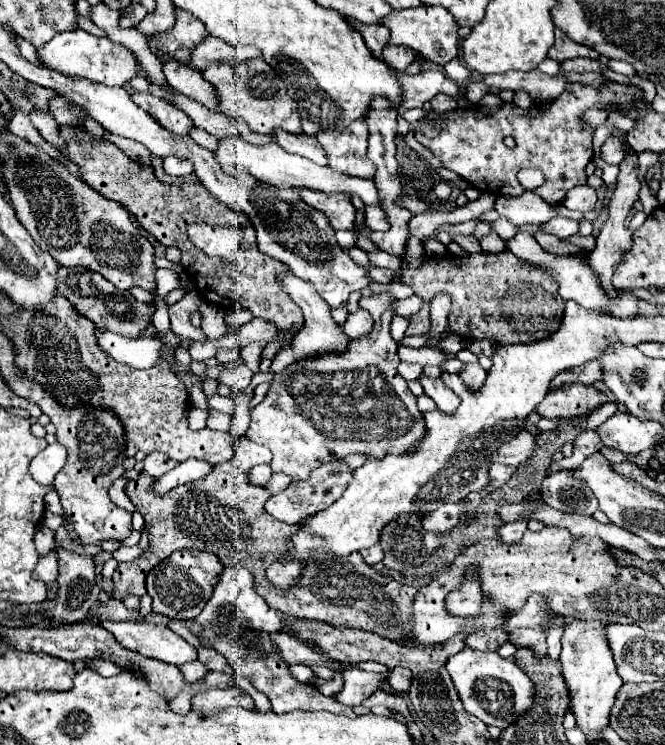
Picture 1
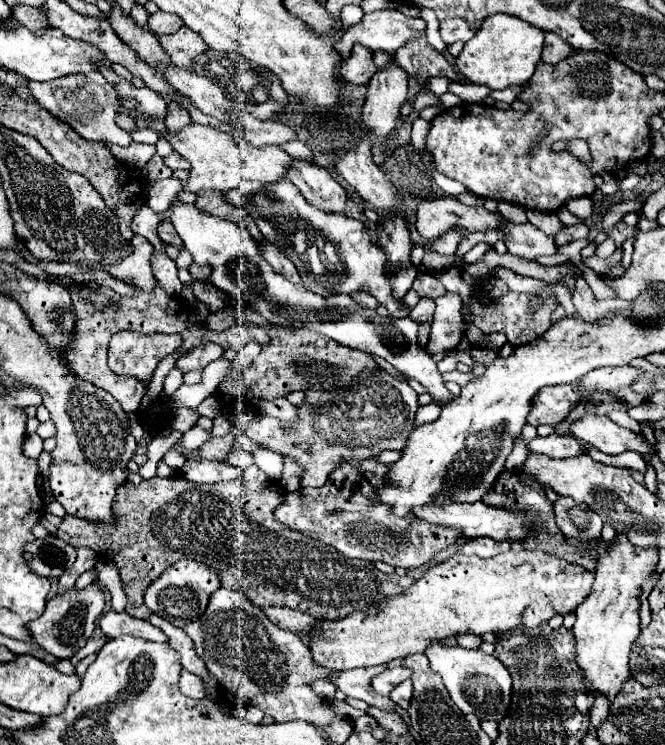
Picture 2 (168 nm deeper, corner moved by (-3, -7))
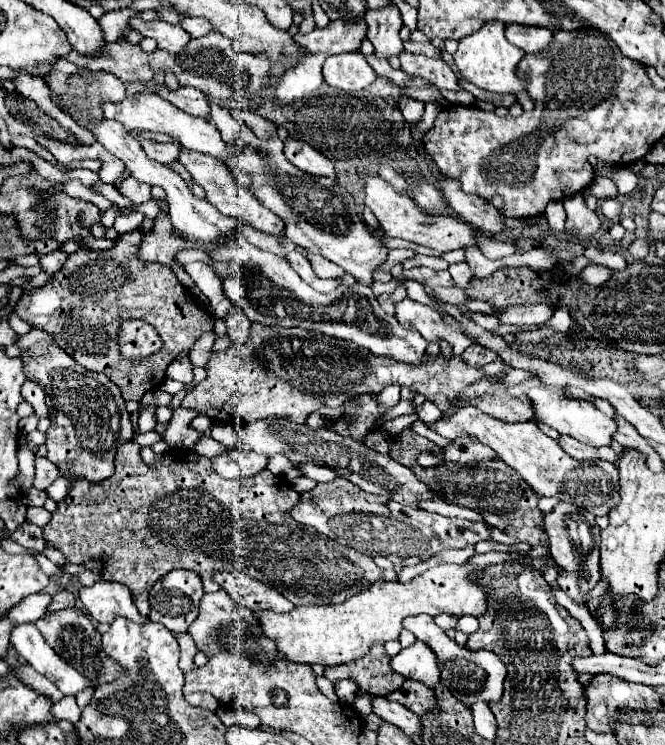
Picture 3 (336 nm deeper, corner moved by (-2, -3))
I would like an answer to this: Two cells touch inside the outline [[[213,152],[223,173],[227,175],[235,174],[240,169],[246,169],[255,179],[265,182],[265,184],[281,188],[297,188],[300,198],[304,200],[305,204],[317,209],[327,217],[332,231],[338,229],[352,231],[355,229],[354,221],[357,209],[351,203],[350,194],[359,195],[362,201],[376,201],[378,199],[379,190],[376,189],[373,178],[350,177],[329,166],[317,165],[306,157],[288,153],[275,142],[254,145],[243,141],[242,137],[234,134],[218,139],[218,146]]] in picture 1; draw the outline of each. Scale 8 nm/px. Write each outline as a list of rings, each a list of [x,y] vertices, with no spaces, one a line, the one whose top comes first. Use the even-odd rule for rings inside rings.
[[[229,135],[218,139],[218,146],[213,151],[214,158],[223,173],[235,174],[240,169],[246,169],[250,175],[260,182],[281,188],[308,188],[317,192],[331,193],[343,192],[345,195],[352,193],[361,197],[362,201],[376,201],[379,190],[376,189],[373,178],[350,177],[345,173],[335,171],[329,166],[317,165],[306,157],[288,153],[275,142],[265,145],[254,145],[243,141],[242,137]]]
[[[299,188],[300,198],[305,204],[322,214],[329,220],[329,226],[332,231],[355,229],[356,211],[351,203],[350,195],[343,192],[329,193],[317,192],[308,188]]]

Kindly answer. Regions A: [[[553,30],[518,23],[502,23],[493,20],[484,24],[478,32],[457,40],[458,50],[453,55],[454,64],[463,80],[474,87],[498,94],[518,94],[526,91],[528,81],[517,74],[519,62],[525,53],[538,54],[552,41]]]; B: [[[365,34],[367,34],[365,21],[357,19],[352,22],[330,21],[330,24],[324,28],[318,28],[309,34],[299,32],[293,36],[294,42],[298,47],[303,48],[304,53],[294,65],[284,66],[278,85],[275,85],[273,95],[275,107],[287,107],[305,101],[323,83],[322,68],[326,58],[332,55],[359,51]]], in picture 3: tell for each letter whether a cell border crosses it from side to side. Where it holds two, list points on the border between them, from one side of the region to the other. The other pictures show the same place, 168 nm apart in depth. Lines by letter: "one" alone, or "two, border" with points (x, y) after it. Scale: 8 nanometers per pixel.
A: two, border (505, 23), (503, 35), (524, 53)
B: one

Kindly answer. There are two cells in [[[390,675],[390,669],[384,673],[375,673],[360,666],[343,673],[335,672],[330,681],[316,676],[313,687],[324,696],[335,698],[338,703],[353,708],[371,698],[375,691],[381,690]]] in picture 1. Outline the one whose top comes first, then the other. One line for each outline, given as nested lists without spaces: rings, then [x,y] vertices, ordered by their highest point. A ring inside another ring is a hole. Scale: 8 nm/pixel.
[[[362,668],[346,670],[343,672],[344,688],[335,694],[335,700],[350,708],[361,705],[365,700],[371,698],[375,691],[381,690],[386,684],[391,670],[384,673],[369,672]]]
[[[335,672],[335,675],[333,675],[330,681],[316,676],[313,687],[316,687],[324,696],[335,698],[335,694],[340,693],[341,688],[344,688],[343,674],[341,672]]]

